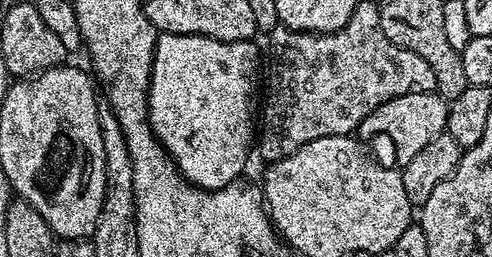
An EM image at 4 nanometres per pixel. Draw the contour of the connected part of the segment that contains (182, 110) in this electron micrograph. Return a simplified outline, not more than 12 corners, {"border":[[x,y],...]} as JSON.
{"border":[[157,35],[146,119],[185,180],[237,183],[252,40]]}

